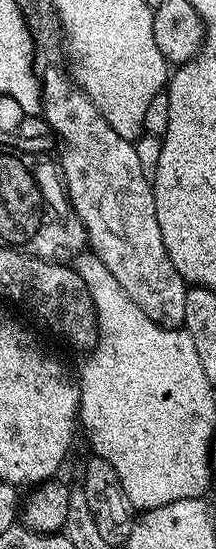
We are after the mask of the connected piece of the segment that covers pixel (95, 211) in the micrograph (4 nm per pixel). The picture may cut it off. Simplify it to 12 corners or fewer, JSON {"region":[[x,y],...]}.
{"region":[[37,52],[40,114],[89,250],[162,327],[188,284],[134,143]]}

